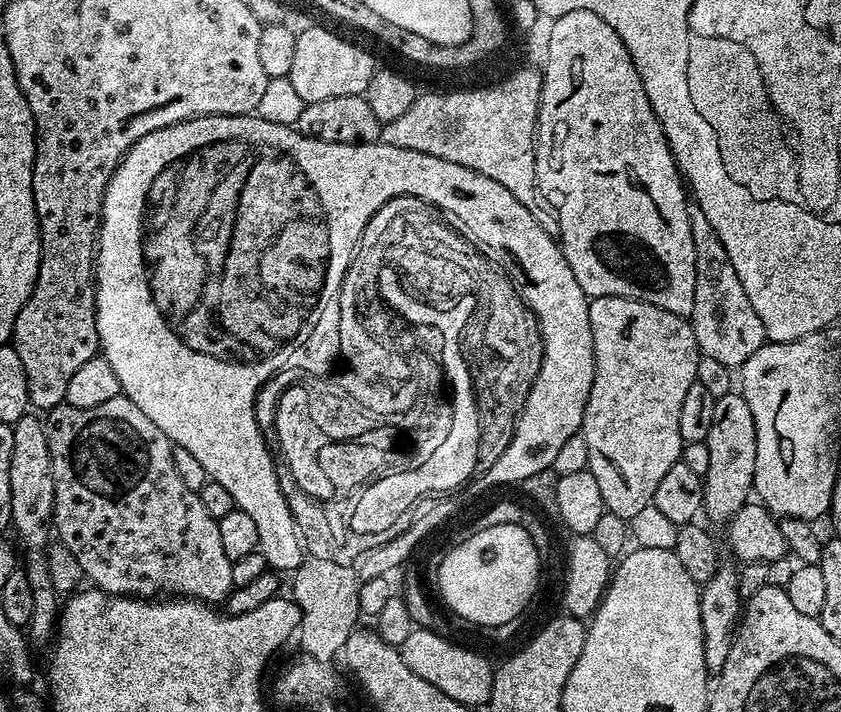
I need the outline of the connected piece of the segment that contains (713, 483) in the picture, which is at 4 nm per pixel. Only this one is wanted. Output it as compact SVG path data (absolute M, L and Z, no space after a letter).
M730 390L719 397L714 410L714 426L710 426L707 441L710 450L710 470L704 477L703 515L712 520L727 522L743 504L749 503L754 485L754 462L756 461L756 427L754 414L739 391Z

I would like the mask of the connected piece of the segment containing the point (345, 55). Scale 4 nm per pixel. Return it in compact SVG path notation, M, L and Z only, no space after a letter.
M308 28L296 37L294 66L290 66L287 78L293 83L305 104L322 102L322 98L358 96L368 91L368 84L378 70L378 64L364 48L335 36L328 28Z

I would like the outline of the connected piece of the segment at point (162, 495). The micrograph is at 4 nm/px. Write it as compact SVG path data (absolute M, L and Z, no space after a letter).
M123 394L110 398L110 402L102 402L99 406L90 406L90 410L78 410L78 406L69 404L56 404L47 409L43 417L44 433L50 452L52 463L52 477L54 478L54 504L52 506L52 519L54 532L60 535L59 543L68 548L70 554L74 554L79 565L84 571L85 577L101 592L107 592L109 596L130 596L148 594L144 592L168 592L164 594L179 594L184 598L195 598L205 601L213 606L227 601L234 589L232 586L232 560L226 554L222 546L222 538L218 534L218 526L214 517L202 506L199 492L190 490L182 478L178 478L178 470L174 470L174 458L172 457L173 443L130 397Z

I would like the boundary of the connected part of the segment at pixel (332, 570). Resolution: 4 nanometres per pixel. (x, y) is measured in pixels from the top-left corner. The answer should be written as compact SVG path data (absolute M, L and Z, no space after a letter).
M308 556L296 568L292 579L295 607L302 612L302 622L298 624L301 651L321 662L332 662L334 656L337 657L343 651L347 638L357 627L362 614L357 571L351 565Z

